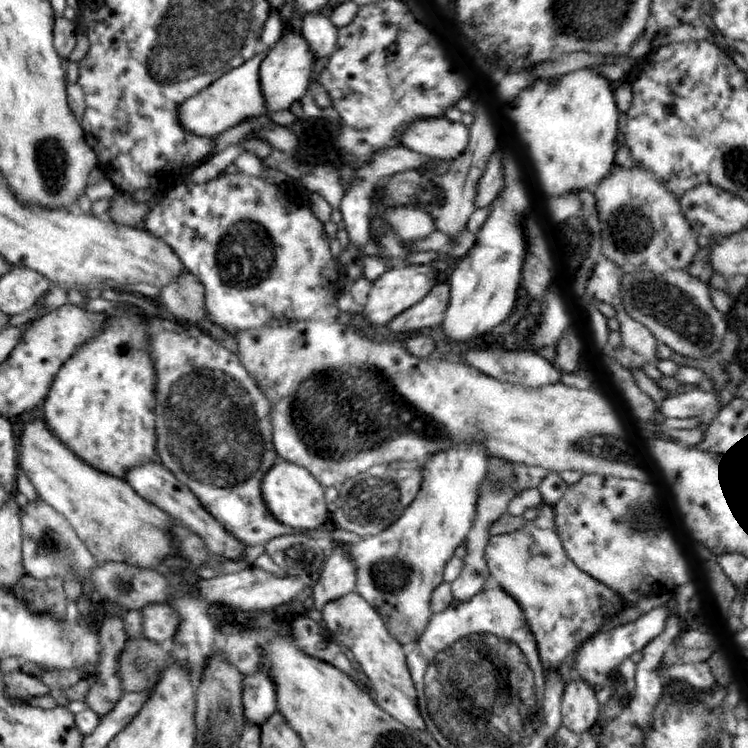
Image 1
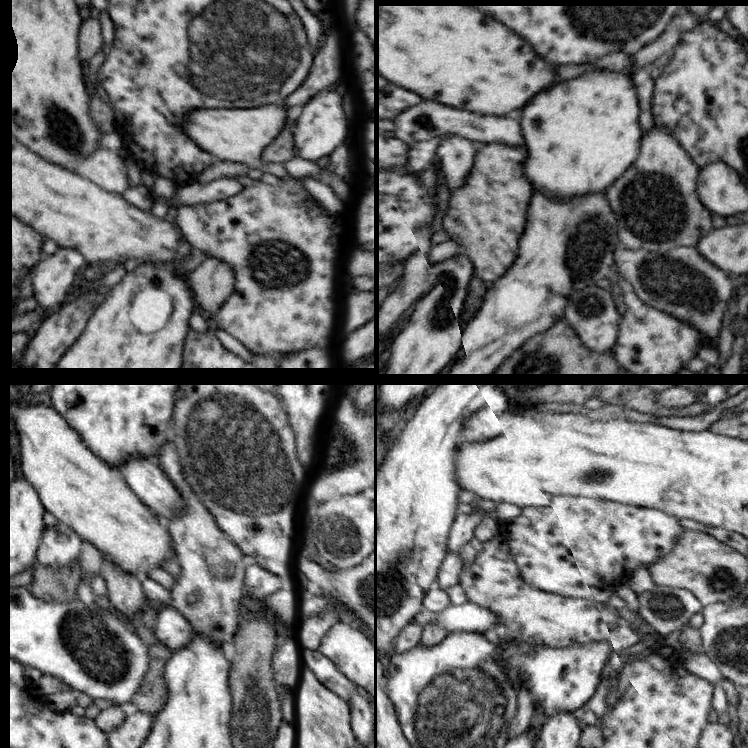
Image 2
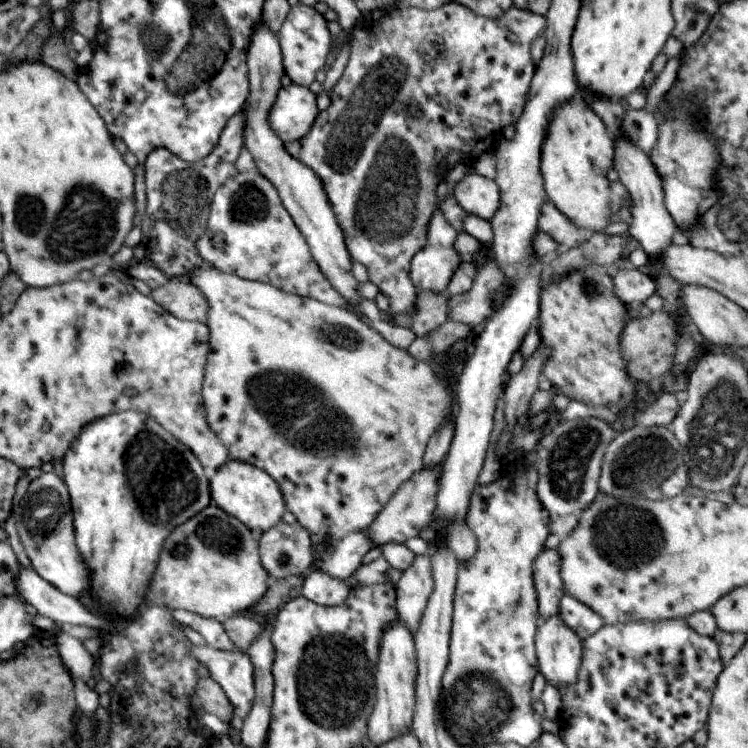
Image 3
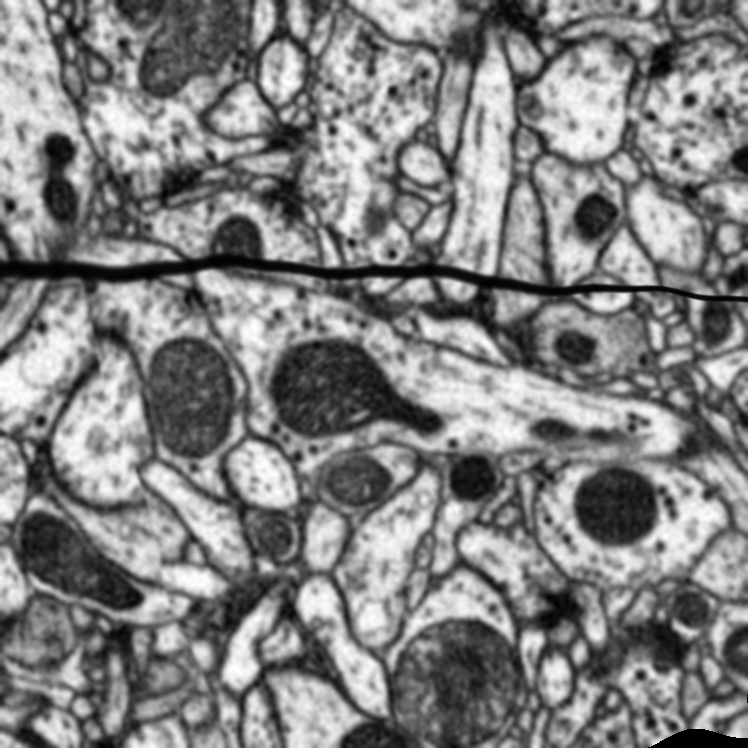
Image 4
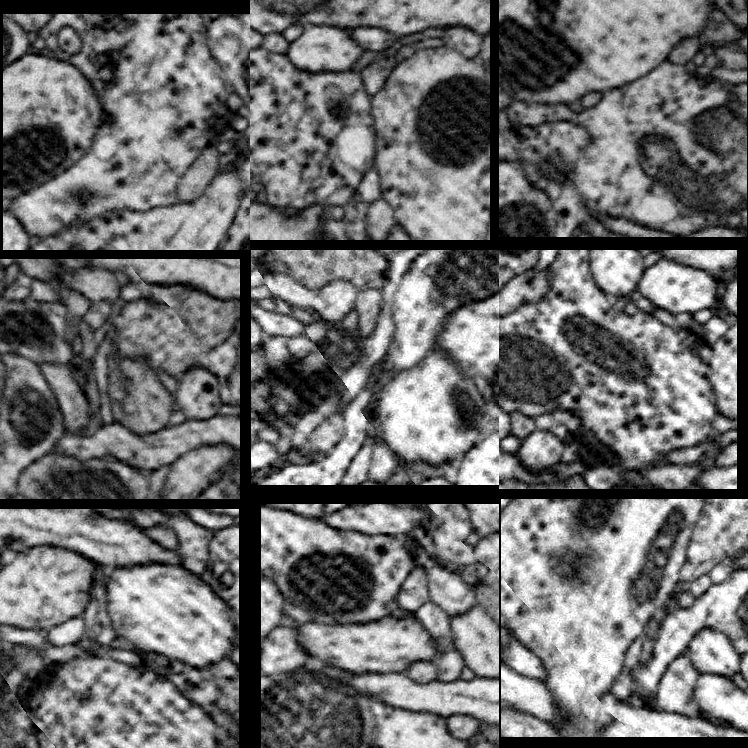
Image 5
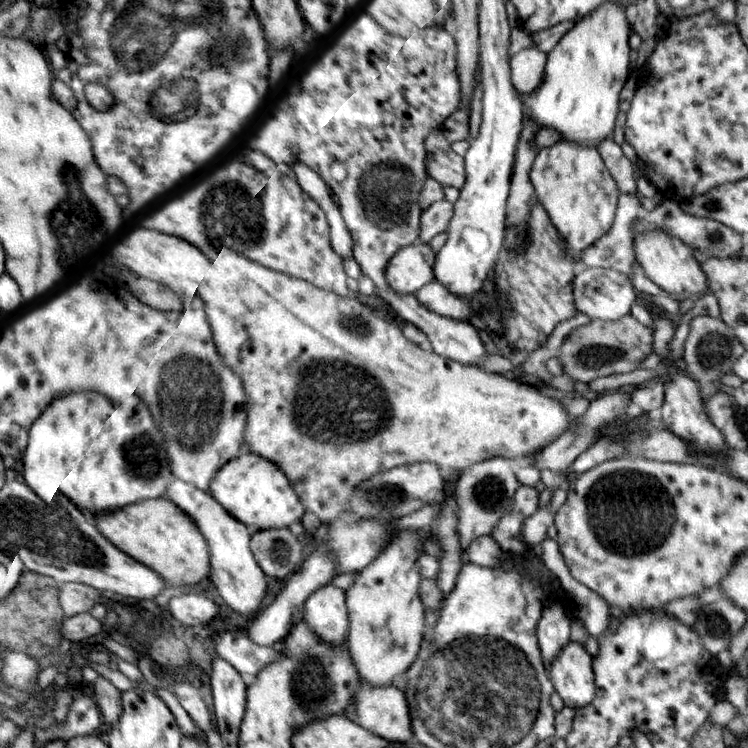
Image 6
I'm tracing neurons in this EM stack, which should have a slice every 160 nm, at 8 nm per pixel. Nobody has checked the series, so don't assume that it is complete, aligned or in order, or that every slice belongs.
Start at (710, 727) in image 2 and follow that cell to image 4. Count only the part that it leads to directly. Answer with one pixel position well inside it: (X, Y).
(746, 730)

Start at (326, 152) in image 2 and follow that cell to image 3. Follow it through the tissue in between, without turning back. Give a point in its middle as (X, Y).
(305, 37)

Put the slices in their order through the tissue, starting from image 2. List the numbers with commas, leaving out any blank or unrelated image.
2, 1, 4, 6, 5, 3

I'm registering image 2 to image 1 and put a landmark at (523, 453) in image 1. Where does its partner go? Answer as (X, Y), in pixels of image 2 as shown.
(475, 492)

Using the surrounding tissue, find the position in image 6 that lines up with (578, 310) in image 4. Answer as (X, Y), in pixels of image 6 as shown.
(576, 324)

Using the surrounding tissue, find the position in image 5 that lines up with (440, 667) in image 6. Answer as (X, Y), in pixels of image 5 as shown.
(341, 687)

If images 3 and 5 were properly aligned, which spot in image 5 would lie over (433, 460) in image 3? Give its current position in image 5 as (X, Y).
(546, 679)

